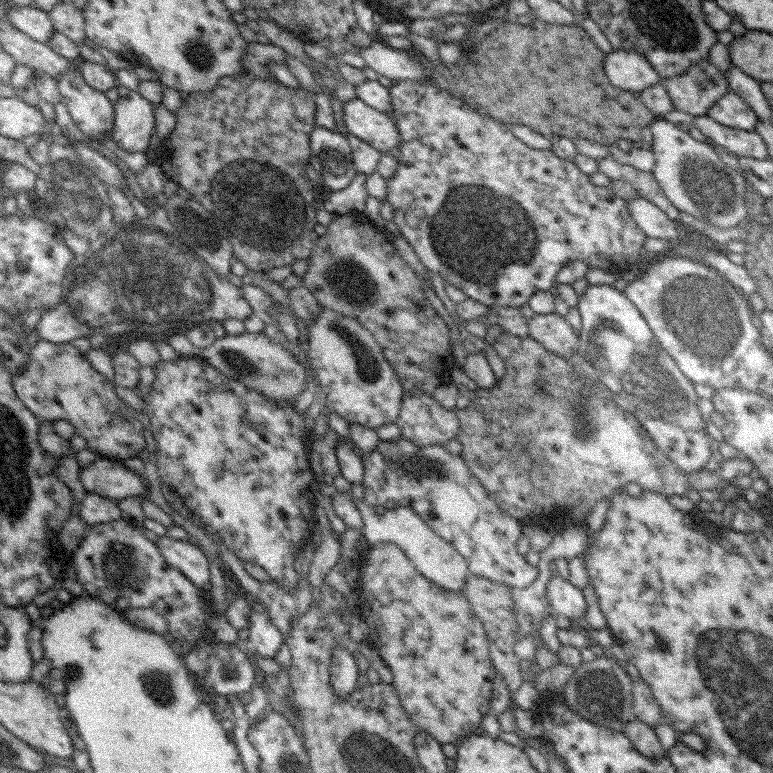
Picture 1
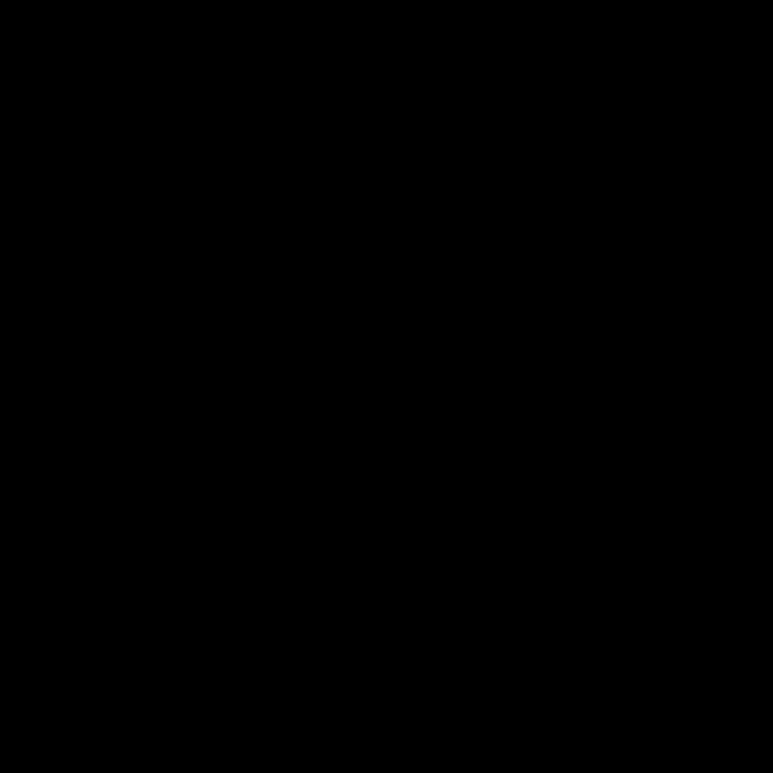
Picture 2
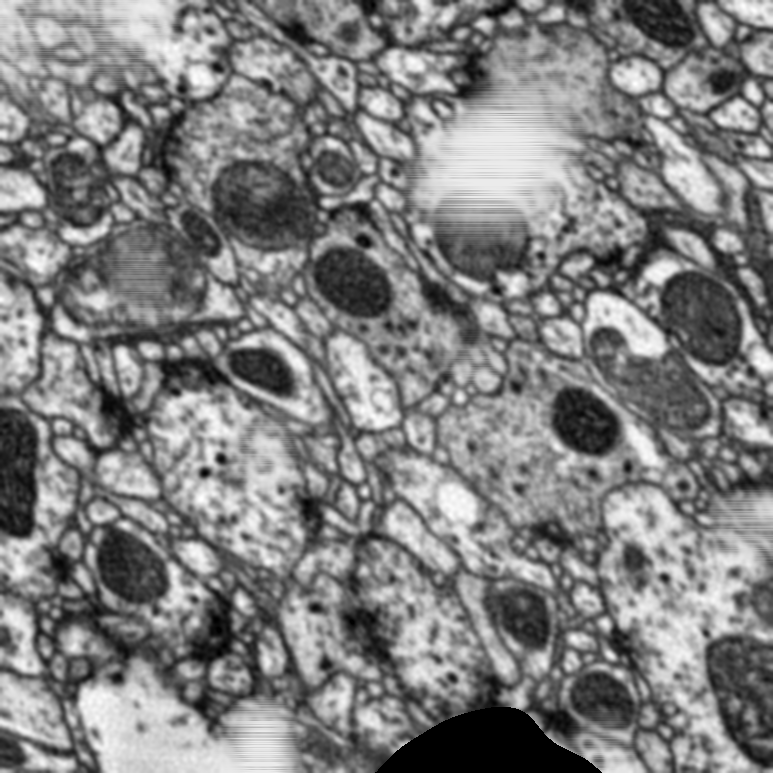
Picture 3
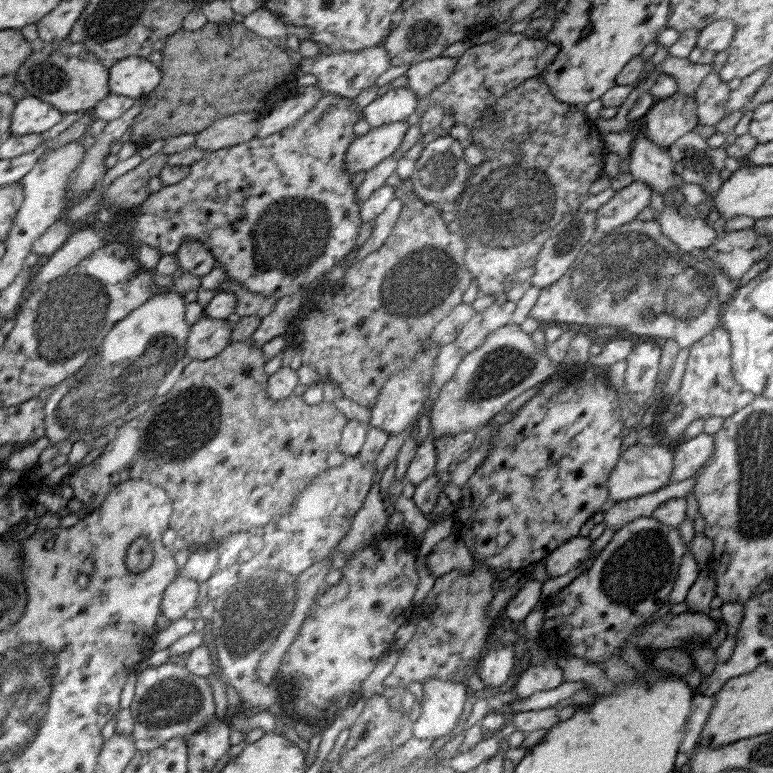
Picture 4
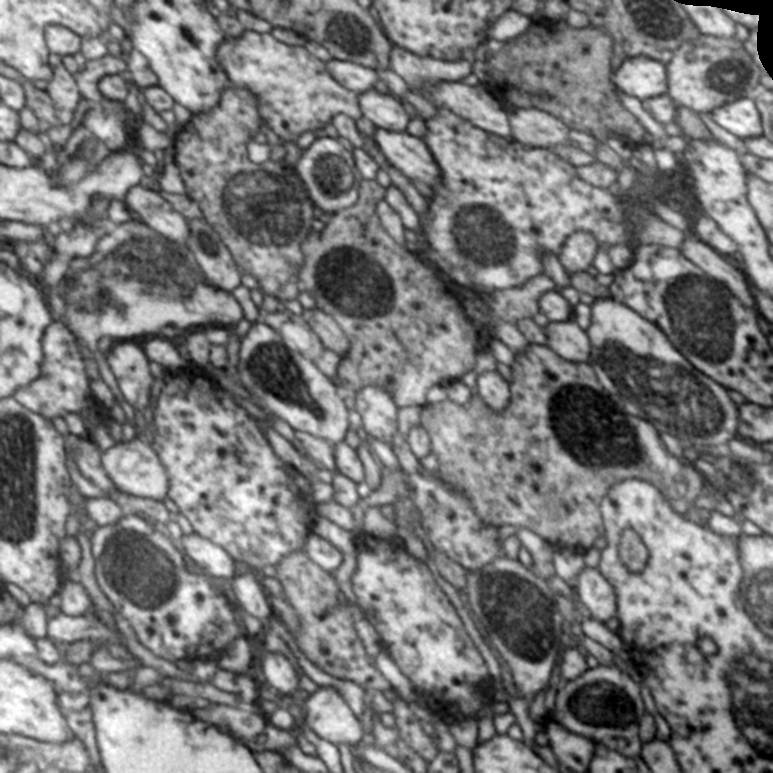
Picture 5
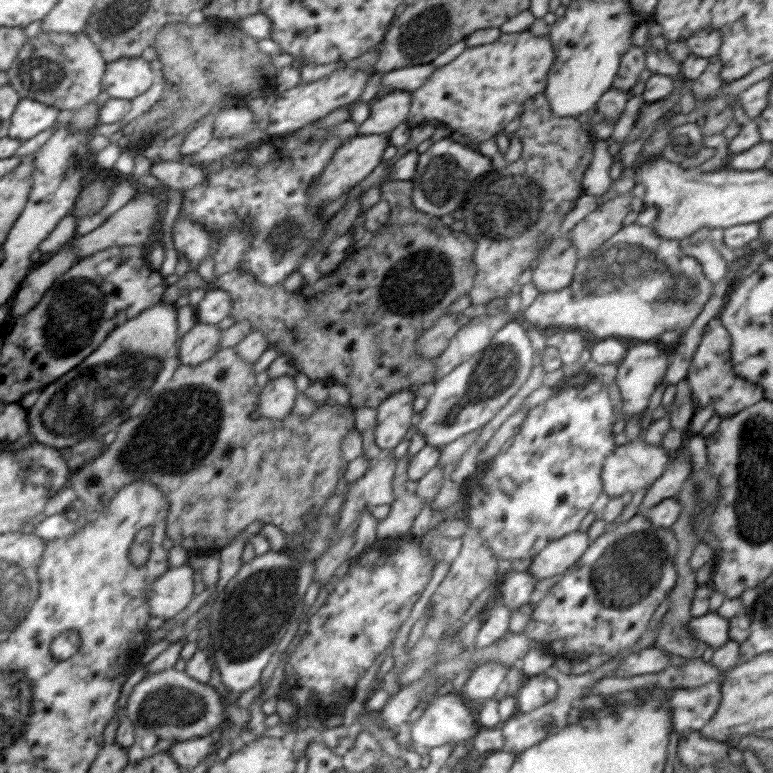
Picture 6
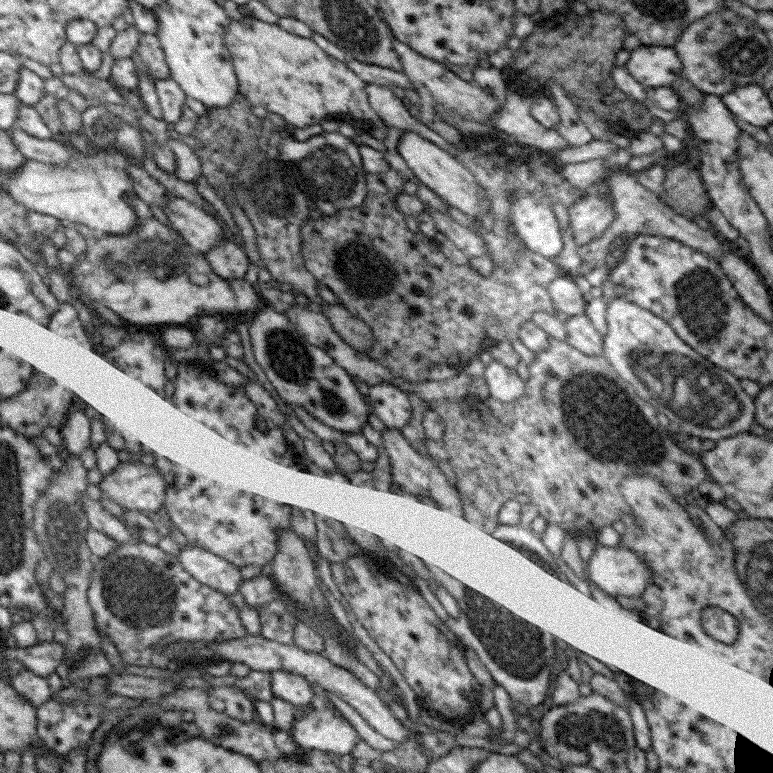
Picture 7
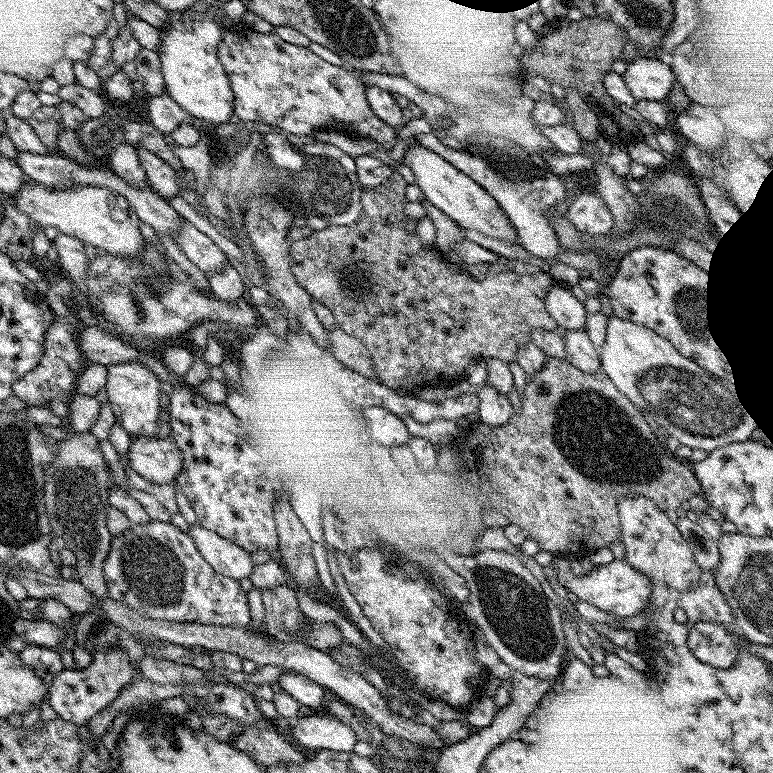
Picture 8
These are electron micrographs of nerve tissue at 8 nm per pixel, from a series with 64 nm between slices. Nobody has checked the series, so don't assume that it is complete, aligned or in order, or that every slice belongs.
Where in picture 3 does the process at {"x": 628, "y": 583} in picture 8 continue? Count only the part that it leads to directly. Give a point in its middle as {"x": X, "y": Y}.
{"x": 588, "y": 601}

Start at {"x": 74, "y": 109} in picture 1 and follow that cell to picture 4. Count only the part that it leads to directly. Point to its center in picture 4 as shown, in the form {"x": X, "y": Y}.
{"x": 668, "y": 119}

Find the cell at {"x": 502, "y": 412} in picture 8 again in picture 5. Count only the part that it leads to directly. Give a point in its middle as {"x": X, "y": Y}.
{"x": 492, "y": 388}

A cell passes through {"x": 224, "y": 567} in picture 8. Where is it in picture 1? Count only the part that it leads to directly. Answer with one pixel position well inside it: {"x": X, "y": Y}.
{"x": 191, "y": 560}

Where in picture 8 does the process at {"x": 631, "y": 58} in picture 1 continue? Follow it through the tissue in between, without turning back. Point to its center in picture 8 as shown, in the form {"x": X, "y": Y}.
{"x": 650, "y": 79}

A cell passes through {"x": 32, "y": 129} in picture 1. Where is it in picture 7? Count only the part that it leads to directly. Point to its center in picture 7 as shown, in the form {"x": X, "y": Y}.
{"x": 3, "y": 110}

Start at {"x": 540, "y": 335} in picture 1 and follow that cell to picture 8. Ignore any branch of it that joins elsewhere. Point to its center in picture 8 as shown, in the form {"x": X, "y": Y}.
{"x": 580, "y": 350}

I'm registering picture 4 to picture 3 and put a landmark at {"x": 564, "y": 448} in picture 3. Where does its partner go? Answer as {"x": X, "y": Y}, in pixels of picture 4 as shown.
{"x": 208, "y": 448}

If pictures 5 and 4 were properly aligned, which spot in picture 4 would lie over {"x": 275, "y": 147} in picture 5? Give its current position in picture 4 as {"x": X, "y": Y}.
{"x": 497, "y": 147}

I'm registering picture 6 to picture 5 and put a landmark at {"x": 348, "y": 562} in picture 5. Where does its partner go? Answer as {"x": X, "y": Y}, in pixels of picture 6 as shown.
{"x": 424, "y": 562}

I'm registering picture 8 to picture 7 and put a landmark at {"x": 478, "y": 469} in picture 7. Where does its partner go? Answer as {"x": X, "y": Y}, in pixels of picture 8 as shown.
{"x": 465, "y": 494}

